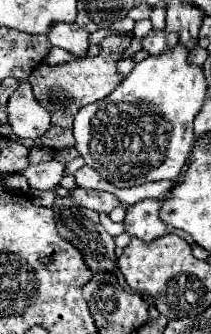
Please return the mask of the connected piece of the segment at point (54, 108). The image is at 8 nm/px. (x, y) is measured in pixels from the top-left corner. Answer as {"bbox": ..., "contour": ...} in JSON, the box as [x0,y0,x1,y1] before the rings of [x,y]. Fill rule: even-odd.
{"bbox":[23,33,133,149],"contour":[[[111,33],[109,37],[105,37],[99,43],[99,55],[95,57],[85,57],[85,59],[77,59],[71,63],[63,63],[63,65],[37,65],[31,71],[29,83],[33,87],[35,99],[51,113],[51,129],[49,135],[43,135],[35,141],[23,139],[23,145],[27,147],[51,147],[51,149],[65,149],[65,147],[73,147],[75,139],[73,139],[73,117],[75,113],[89,105],[95,103],[103,97],[107,97],[115,87],[117,87],[117,61],[121,57],[121,53],[131,45],[133,41],[133,33]]]}

